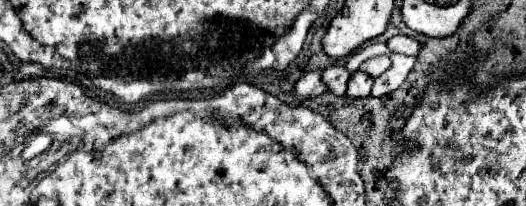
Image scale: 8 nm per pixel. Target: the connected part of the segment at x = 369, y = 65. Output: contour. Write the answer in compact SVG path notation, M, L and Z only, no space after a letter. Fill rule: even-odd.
M380 55L380 57L372 57L368 61L364 61L360 65L360 71L368 73L370 77L378 77L382 75L386 69L390 69L390 57L388 55Z

